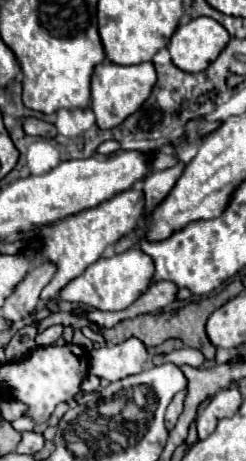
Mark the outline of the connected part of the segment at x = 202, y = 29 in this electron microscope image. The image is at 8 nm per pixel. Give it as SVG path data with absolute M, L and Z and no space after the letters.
M196 17L178 27L170 39L172 63L186 73L200 73L230 41L228 31L210 17Z

